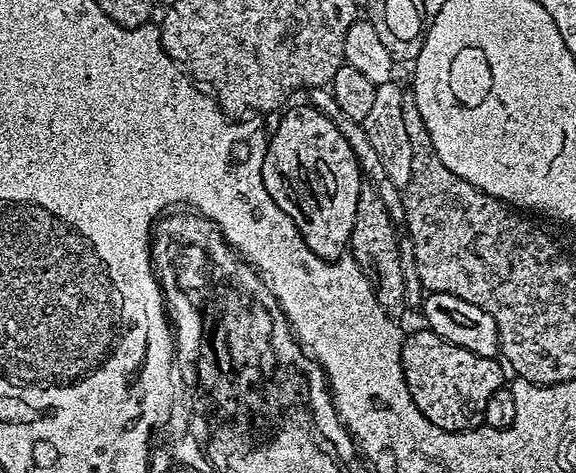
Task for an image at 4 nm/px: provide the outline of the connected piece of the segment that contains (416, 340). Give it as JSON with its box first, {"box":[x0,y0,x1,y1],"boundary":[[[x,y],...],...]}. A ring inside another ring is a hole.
{"box":[402,331,504,432],"boundary":[[[421,331],[414,332],[411,336],[409,333],[402,341],[402,369],[406,385],[412,394],[412,402],[416,402],[420,414],[424,414],[428,422],[449,432],[465,432],[471,426],[481,425],[484,421],[484,410],[488,406],[488,398],[492,398],[496,390],[504,387],[503,365],[493,356],[472,354],[472,350],[464,350],[460,346],[449,344],[434,332]]]}

